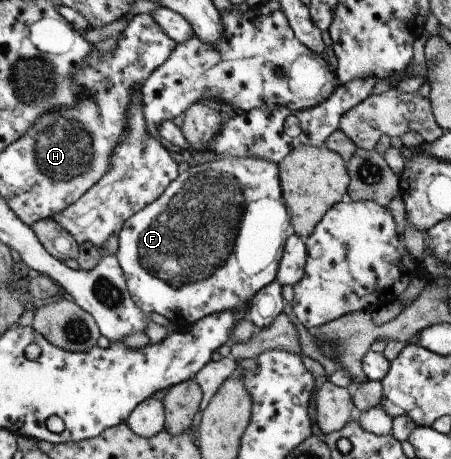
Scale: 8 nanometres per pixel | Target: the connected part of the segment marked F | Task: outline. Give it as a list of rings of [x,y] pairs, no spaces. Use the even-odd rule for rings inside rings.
[[[224,157],[221,160],[214,160],[214,162],[189,167],[188,170],[179,174],[154,202],[135,212],[123,224],[121,231],[117,234],[119,249],[115,254],[120,268],[123,270],[132,302],[147,315],[150,312],[158,312],[158,314],[166,316],[179,329],[188,329],[197,320],[203,319],[205,316],[224,310],[235,311],[248,306],[250,299],[253,298],[256,292],[272,283],[277,277],[284,245],[287,238],[294,234],[293,226],[291,225],[291,214],[287,209],[281,191],[278,173],[279,166],[277,164],[258,157]]]

